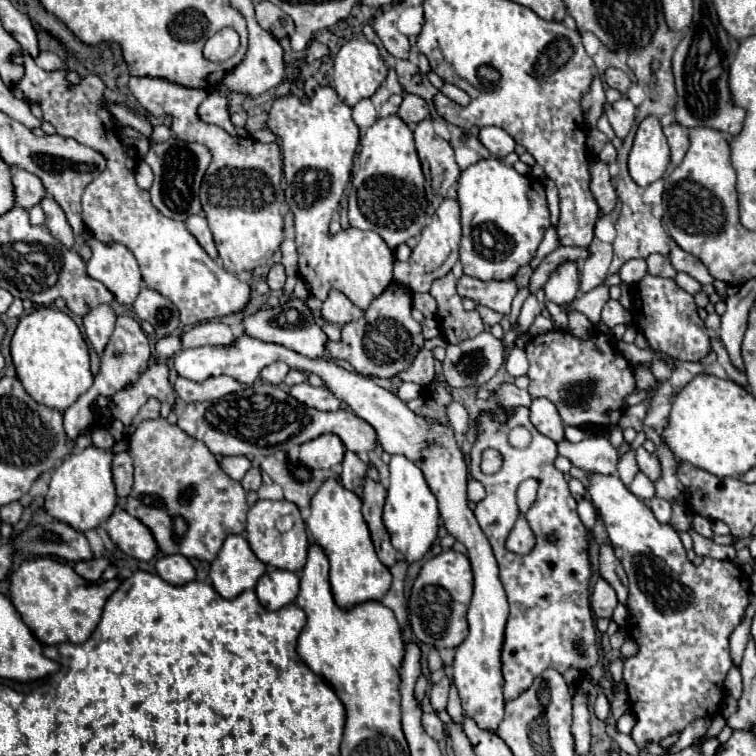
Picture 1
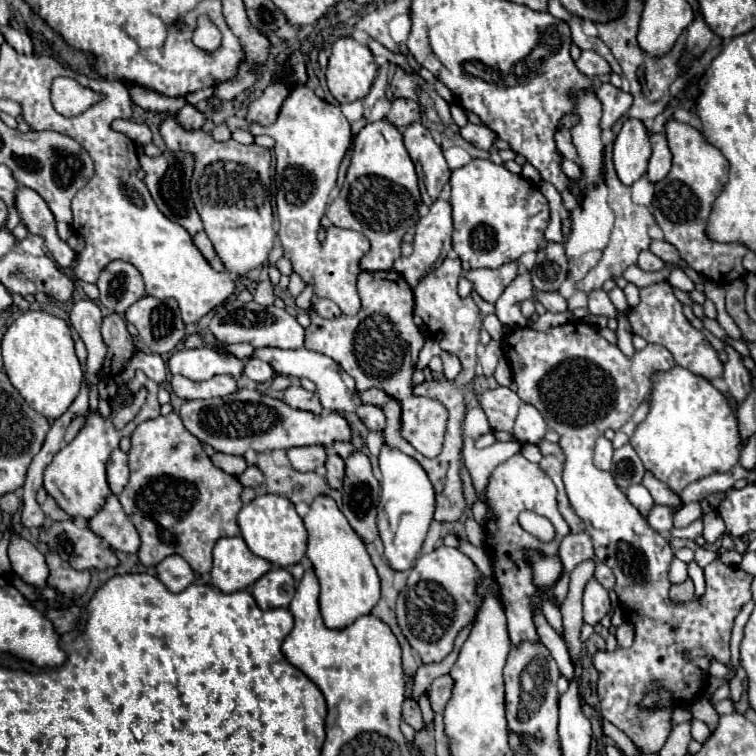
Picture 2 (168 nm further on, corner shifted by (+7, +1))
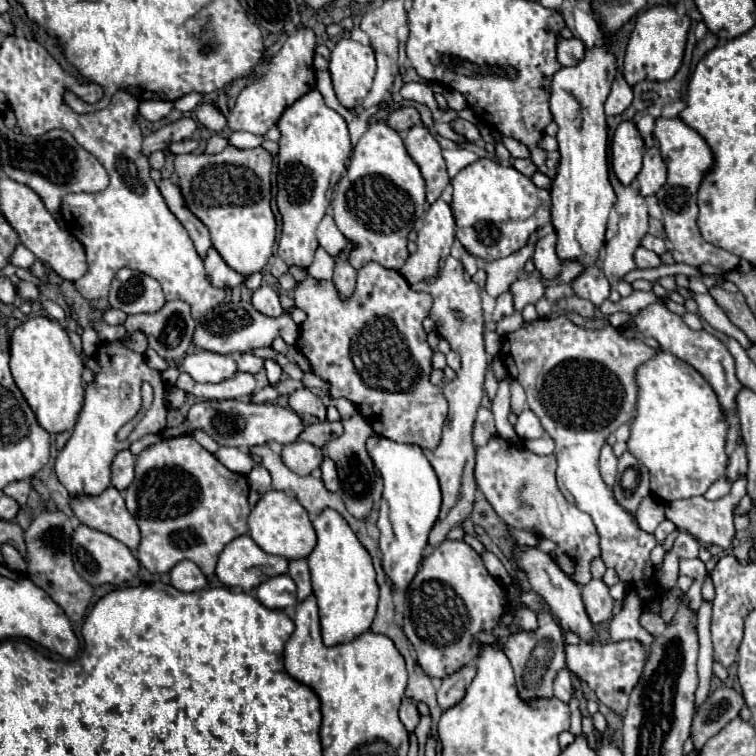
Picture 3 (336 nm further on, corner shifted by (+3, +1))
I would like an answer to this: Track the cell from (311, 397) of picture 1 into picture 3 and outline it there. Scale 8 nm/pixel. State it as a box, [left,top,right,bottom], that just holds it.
[289,388,325,420]

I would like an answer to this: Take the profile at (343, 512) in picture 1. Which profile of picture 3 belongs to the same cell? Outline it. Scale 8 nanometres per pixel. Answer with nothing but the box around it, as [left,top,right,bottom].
[307,508,379,646]

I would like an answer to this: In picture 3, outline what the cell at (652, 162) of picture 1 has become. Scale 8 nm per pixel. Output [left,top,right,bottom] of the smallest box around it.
[611,122,643,184]

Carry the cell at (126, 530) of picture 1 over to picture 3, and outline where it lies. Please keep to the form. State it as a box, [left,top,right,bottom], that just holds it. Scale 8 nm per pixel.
[71,486,139,550]

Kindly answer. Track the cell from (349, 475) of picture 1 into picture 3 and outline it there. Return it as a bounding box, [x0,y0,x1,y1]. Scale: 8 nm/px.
[321,458,339,492]

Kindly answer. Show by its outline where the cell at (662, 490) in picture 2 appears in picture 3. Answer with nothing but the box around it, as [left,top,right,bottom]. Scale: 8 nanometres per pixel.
[665,478,745,550]

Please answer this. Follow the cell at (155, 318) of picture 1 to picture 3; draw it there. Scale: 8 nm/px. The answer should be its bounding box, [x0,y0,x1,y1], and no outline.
[125,300,195,360]

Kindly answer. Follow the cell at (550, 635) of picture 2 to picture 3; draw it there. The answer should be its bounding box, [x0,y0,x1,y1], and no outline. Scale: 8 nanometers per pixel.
[569,698,581,736]

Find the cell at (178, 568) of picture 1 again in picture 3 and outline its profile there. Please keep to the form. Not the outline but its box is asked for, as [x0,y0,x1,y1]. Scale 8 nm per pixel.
[171,560,207,592]

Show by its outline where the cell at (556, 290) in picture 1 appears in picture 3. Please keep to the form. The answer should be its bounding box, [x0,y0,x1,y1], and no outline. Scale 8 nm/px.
[533,232,561,280]

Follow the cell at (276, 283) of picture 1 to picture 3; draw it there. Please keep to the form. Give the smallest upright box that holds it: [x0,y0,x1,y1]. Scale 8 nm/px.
[253,286,283,318]

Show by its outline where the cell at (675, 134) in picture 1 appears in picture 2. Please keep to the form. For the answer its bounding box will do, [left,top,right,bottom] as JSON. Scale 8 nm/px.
[647,132,673,182]

